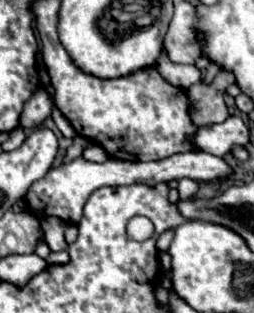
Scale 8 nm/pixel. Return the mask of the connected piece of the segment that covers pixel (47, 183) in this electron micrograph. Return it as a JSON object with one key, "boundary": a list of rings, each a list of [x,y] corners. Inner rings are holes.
{"boundary":[[[191,151],[191,153],[179,153],[173,157],[167,157],[163,161],[149,161],[149,163],[129,163],[129,161],[119,161],[119,159],[107,159],[105,163],[89,163],[83,157],[77,157],[75,161],[67,165],[59,165],[51,169],[43,179],[31,185],[29,193],[25,195],[27,207],[35,215],[55,215],[63,219],[65,223],[79,223],[83,205],[87,197],[105,185],[133,185],[133,183],[169,183],[171,179],[183,179],[189,177],[193,181],[217,181],[217,179],[227,179],[233,175],[235,169],[217,155],[209,155],[205,151]]]}

